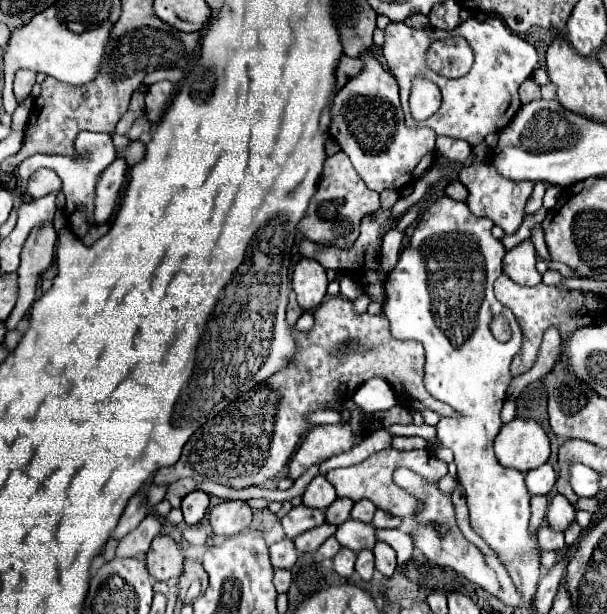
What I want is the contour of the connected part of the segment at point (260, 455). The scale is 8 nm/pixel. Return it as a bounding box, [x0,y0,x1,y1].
[154,297,456,489]

